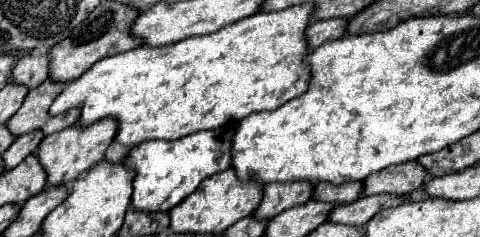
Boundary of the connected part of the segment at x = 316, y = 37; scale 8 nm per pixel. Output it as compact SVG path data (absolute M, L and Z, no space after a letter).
M330 19L330 21L316 21L316 23L308 25L306 31L304 31L308 51L320 47L324 41L338 39L340 35L344 35L344 25L346 23L348 23L348 19Z

